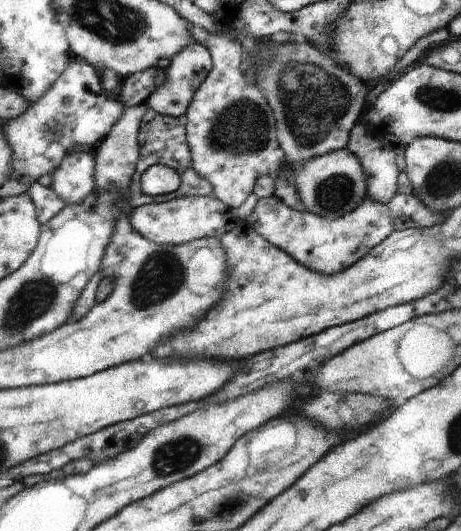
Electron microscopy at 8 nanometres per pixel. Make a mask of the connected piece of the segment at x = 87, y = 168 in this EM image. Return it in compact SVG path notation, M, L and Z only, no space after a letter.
M68 150L60 165L54 170L50 186L66 205L79 204L95 190L93 180L96 164L89 154Z

